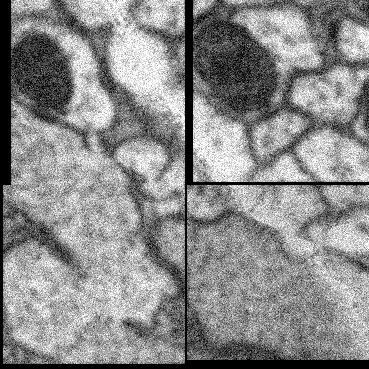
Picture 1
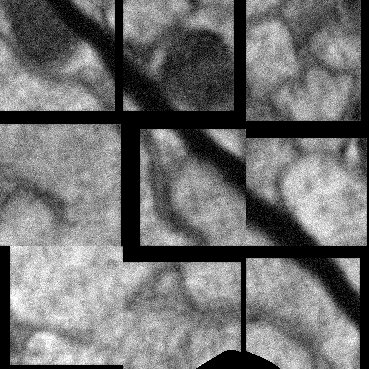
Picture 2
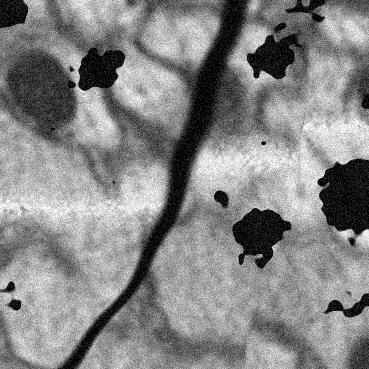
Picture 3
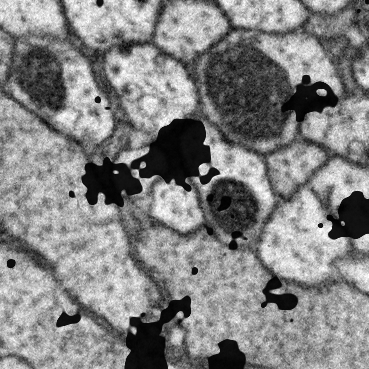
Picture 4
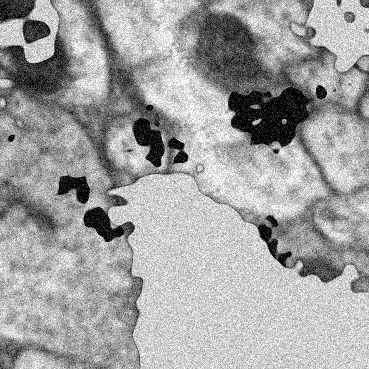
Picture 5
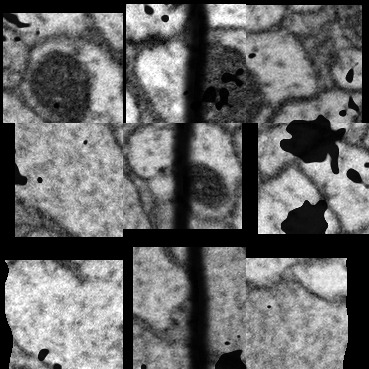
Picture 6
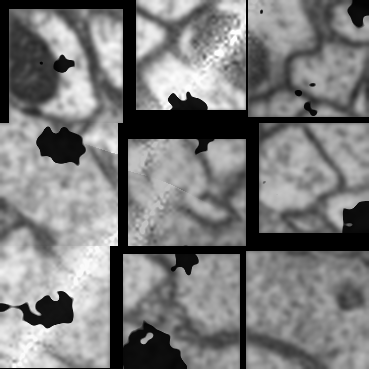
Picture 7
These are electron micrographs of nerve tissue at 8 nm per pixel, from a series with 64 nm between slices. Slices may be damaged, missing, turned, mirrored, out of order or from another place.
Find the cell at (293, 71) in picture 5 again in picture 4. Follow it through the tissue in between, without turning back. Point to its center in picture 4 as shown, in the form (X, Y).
(346, 128)

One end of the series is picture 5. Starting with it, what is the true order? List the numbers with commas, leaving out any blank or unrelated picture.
5, 2, 7, 3, 1, 6, 4

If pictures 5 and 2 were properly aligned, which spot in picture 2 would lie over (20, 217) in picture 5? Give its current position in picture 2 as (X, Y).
(28, 196)

